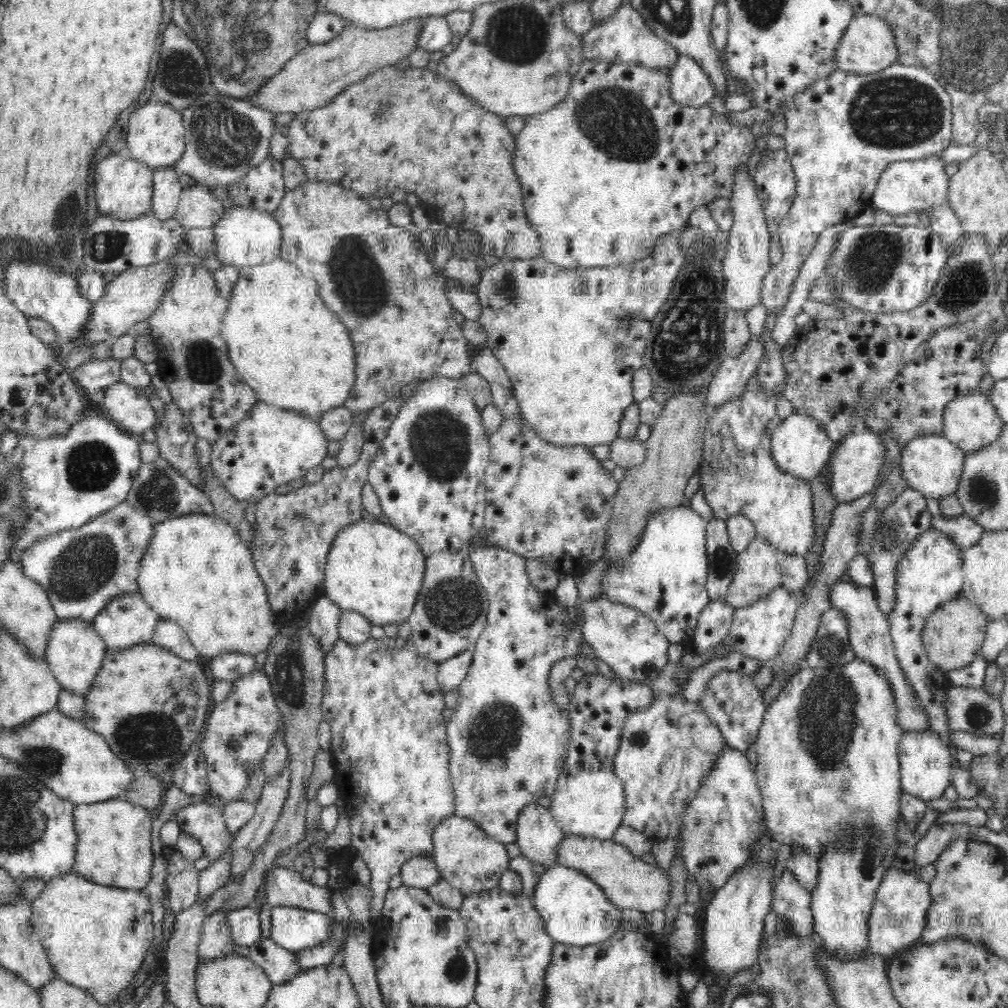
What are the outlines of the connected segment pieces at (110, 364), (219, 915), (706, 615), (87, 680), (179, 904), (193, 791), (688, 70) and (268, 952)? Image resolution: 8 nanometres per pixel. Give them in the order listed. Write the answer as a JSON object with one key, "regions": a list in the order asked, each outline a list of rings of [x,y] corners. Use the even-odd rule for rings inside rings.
{"regions":[[[[94,358],[77,366],[71,375],[89,401],[96,392],[120,382],[120,373],[120,360]]],[[[220,909],[205,918],[198,946],[199,961],[222,958],[234,952],[236,944],[230,937],[230,923],[228,923],[228,914],[231,910]]],[[[710,601],[708,606],[698,616],[698,626],[689,645],[694,653],[704,653],[727,641],[735,608],[726,602]]],[[[58,619],[51,628],[43,659],[63,690],[84,696],[90,692],[107,650],[107,644],[93,625],[82,619]]],[[[177,850],[170,858],[167,859],[165,876],[168,908],[174,915],[179,915],[197,901],[199,871],[194,867],[194,861],[184,858]]],[[[195,745],[180,760],[174,771],[172,784],[190,796],[202,795],[209,791],[206,759]]],[[[682,54],[669,74],[671,97],[676,104],[688,108],[706,106],[715,95],[715,88],[701,65]]],[[[262,937],[252,944],[247,957],[264,970],[274,985],[282,984],[302,972],[295,953],[278,946],[270,937]]]]}

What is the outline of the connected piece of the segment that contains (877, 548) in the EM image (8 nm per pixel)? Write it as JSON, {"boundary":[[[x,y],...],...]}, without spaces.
{"boundary":[[[912,488],[904,490],[884,512],[875,510],[873,504],[864,512],[858,538],[858,555],[870,559],[874,573],[874,593],[883,613],[890,614],[894,608],[897,560],[911,547],[916,537],[931,529],[932,517],[926,507],[926,497]]]}

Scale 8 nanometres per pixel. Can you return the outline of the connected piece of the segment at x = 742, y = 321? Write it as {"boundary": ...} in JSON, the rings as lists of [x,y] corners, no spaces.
{"boundary":[[[728,308],[723,324],[725,350],[729,356],[736,358],[744,352],[747,342],[752,338],[752,333],[745,317],[745,312]]]}

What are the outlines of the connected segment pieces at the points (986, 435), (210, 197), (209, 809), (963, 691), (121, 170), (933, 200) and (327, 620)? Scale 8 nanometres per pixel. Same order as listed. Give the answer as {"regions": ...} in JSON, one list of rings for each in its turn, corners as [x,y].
{"regions":[[[[976,390],[960,395],[946,404],[941,434],[958,446],[960,450],[971,453],[998,440],[1004,425],[1005,422],[998,416],[996,407],[990,402],[989,396]]],[[[203,184],[184,188],[175,220],[187,232],[192,228],[213,228],[226,211],[222,201]]],[[[191,803],[179,810],[176,819],[181,833],[194,837],[203,846],[203,852],[211,863],[220,860],[231,848],[233,836],[228,831],[222,806]]],[[[950,687],[950,690],[946,692],[944,709],[946,709],[946,719],[948,719],[949,723],[948,727],[952,733],[966,732],[978,737],[1003,734],[1005,717],[1001,700],[991,696],[983,687],[980,689]]],[[[118,154],[106,155],[94,168],[94,194],[100,214],[126,221],[150,213],[153,197],[153,169],[136,159],[122,158]]],[[[940,154],[918,158],[918,160],[894,161],[882,172],[870,198],[870,205],[876,211],[884,211],[893,216],[908,215],[912,211],[927,214],[932,207],[947,202],[949,177],[944,172],[946,163]]],[[[323,594],[314,600],[309,613],[306,627],[328,654],[340,639],[337,626],[343,610]]]]}

